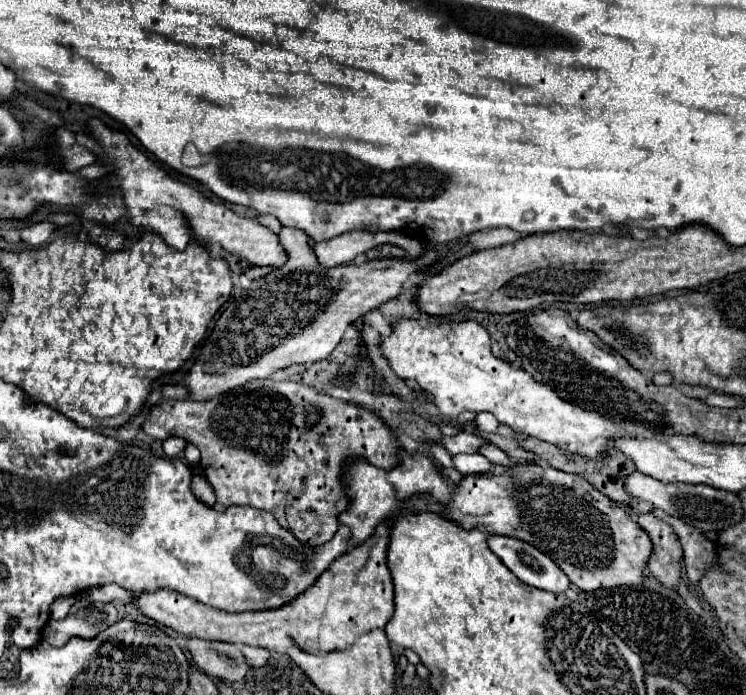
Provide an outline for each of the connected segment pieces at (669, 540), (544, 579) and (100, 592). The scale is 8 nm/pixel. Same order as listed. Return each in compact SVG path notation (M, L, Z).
M652 511L638 515L638 525L648 531L652 543L654 543L654 553L650 557L650 573L666 587L676 591L676 585L680 583L680 561L682 561L682 547L680 541L674 533L674 529L660 521Z
M488 535L488 547L526 585L552 593L564 593L570 585L570 579L550 557L522 539Z
M114 583L107 584L104 586L96 587L85 591L85 593L90 597L91 602L111 602L115 600L120 600L126 605L130 604L133 606L133 599L135 595L119 585Z

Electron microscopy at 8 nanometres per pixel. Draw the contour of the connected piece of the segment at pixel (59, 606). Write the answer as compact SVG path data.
M74 596L60 597L60 599L56 599L52 603L52 607L50 607L50 615L52 615L52 619L64 619L69 614L70 608L75 601L76 599Z

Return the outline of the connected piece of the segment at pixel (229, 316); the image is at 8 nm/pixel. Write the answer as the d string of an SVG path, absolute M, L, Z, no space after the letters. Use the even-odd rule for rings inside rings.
M282 227L280 243L288 251L288 257L290 257L288 265L282 265L280 269L274 269L270 275L254 281L254 285L250 285L250 291L242 299L238 299L238 303L230 303L222 311L220 319L210 331L210 337L200 349L198 359L194 361L192 369L186 373L184 387L188 389L188 395L192 401L214 399L216 395L222 395L224 391L230 391L232 387L242 387L244 383L252 379L268 379L274 371L282 367L290 367L294 363L326 359L334 351L334 347L340 343L342 333L350 323L364 317L368 311L396 299L402 291L402 285L408 281L410 275L438 261L438 251L422 245L424 251L418 259L408 259L408 257L406 259L376 259L376 261L366 261L362 265L348 263L348 265L324 269L318 263L314 251L308 247L308 235L304 235L304 231L294 229L294 227Z

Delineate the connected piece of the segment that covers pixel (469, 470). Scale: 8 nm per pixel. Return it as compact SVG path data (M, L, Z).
M476 453L476 455L456 455L452 457L454 467L462 473L462 475L480 475L480 473L488 473L492 469L492 463Z

